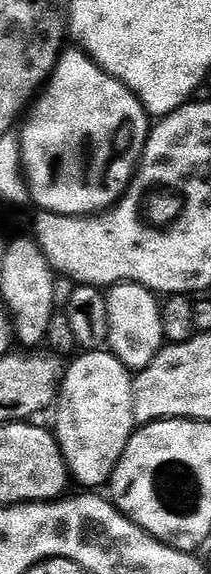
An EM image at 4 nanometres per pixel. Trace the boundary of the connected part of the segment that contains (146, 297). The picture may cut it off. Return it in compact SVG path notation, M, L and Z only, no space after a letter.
M112 285L106 294L109 311L109 349L128 370L149 367L165 344L163 310L156 294L143 285Z

